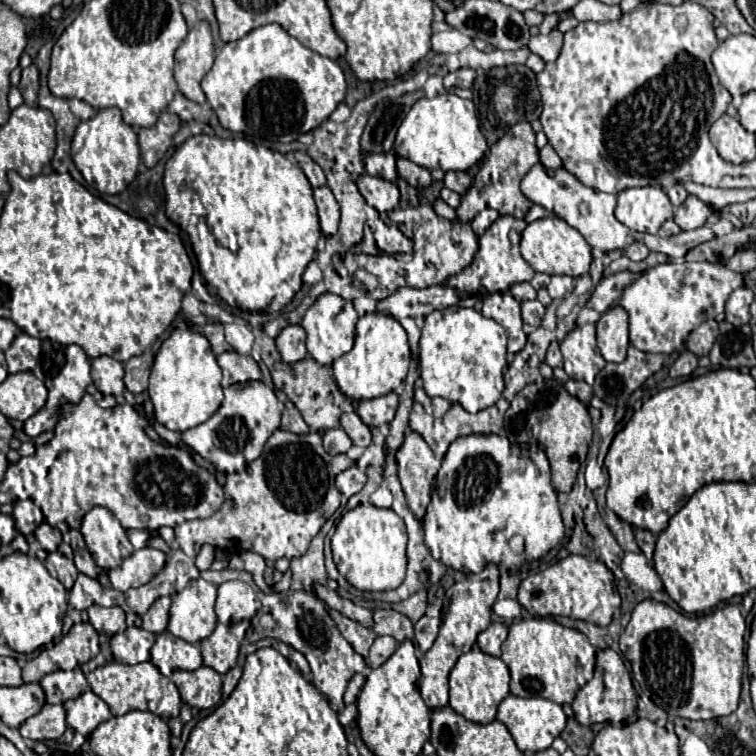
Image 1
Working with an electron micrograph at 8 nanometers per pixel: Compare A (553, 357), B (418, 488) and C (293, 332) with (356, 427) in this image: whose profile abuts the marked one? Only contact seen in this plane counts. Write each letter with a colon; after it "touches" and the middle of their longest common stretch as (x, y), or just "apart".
A: apart
B: apart
C: apart

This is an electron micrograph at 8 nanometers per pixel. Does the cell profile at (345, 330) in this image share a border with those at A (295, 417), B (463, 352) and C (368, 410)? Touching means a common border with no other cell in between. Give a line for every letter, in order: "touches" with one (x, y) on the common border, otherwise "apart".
A: apart
B: apart
C: apart

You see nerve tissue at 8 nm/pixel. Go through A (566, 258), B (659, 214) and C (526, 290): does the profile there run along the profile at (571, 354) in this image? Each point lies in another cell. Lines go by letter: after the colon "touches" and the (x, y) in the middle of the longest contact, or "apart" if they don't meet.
A: apart
B: apart
C: apart

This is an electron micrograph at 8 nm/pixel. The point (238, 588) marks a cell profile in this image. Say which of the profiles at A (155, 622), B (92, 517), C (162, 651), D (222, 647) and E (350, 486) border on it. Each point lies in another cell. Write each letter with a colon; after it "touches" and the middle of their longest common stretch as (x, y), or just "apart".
A: apart
B: apart
C: apart
D: touches (233, 623)
E: apart

